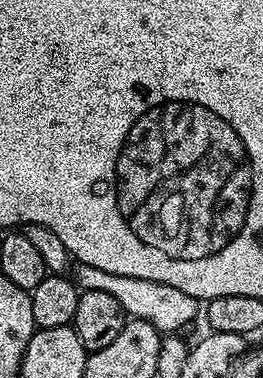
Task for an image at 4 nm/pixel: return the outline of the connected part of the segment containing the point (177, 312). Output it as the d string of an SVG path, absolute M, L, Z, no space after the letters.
M79 264L76 270L78 271L76 275L74 274L74 281L81 290L95 289L109 293L110 296L117 298L129 318L146 320L164 335L178 331L192 322L198 313L198 307L200 307L198 299L188 293L183 293L182 289L177 289L172 285L164 285L162 282L121 277L118 274L103 272L102 269L95 269L94 266L84 264Z

